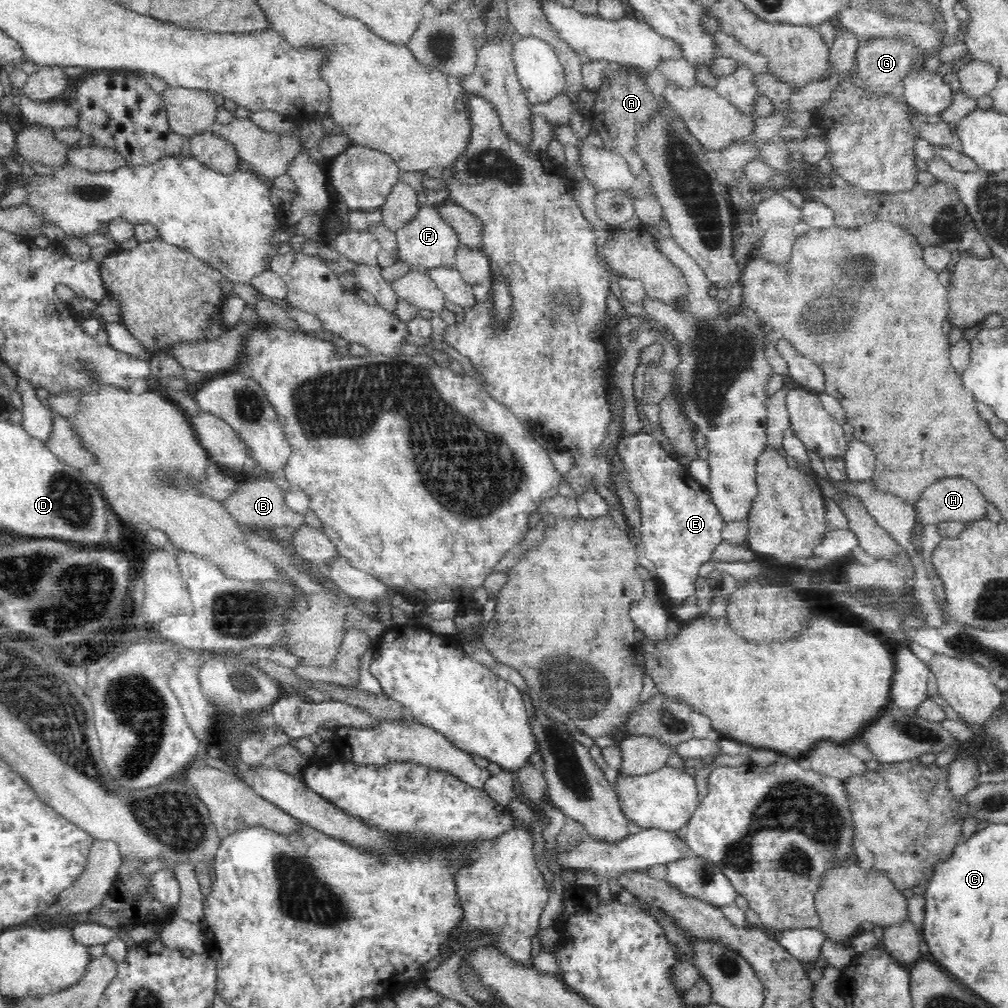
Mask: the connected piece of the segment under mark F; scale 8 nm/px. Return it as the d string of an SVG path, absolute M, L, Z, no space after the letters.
M426 204L420 206L418 214L409 223L406 223L406 226L399 229L395 234L398 238L399 258L402 262L408 263L414 269L455 268L455 252L459 244L456 230L453 230L452 226L444 221L434 206Z

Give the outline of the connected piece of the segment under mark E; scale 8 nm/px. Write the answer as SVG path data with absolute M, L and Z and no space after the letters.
M641 433L636 436L624 436L620 442L620 457L624 461L624 470L628 473L627 480L632 492L640 501L642 524L640 527L642 555L654 562L656 578L664 586L662 592L677 604L695 594L695 581L699 578L699 569L706 562L713 560L715 548L723 541L721 534L724 519L710 495L709 488L696 482L688 470L679 464L668 452L664 452L658 440Z

